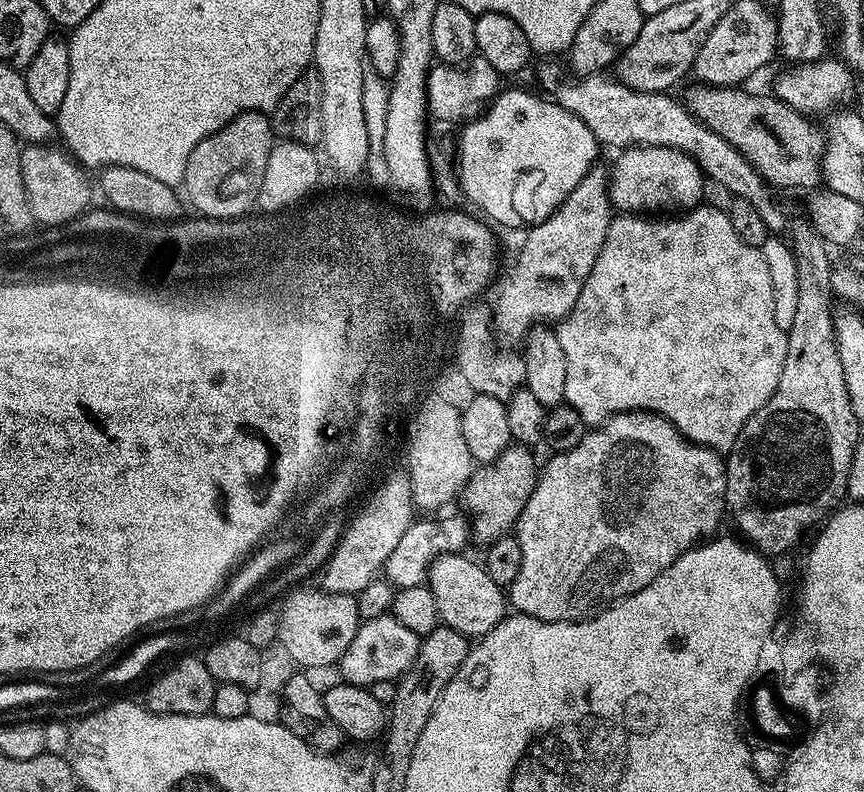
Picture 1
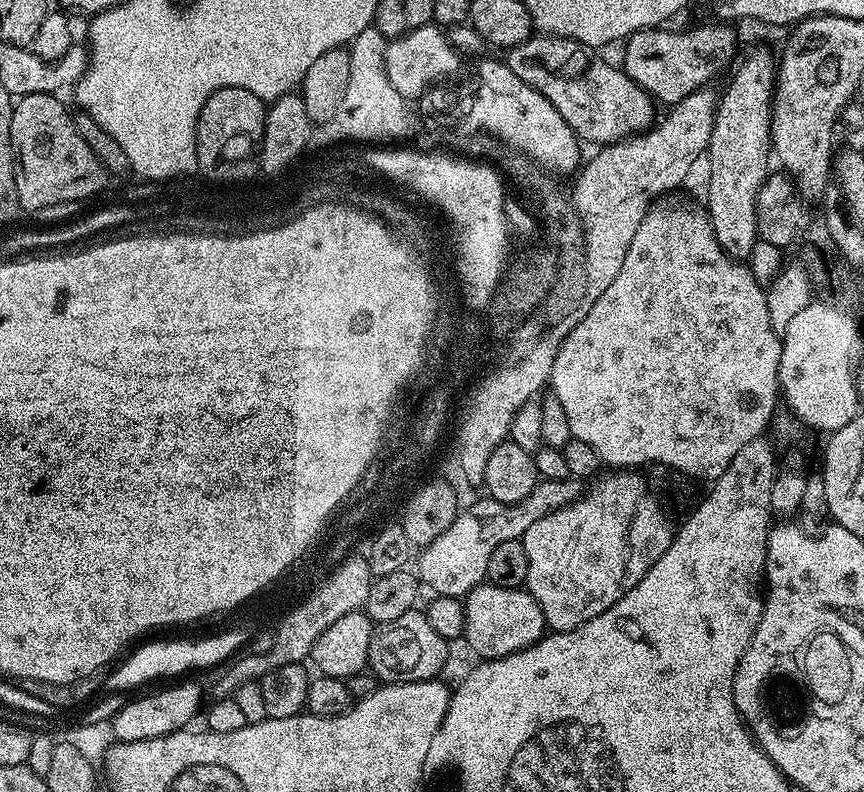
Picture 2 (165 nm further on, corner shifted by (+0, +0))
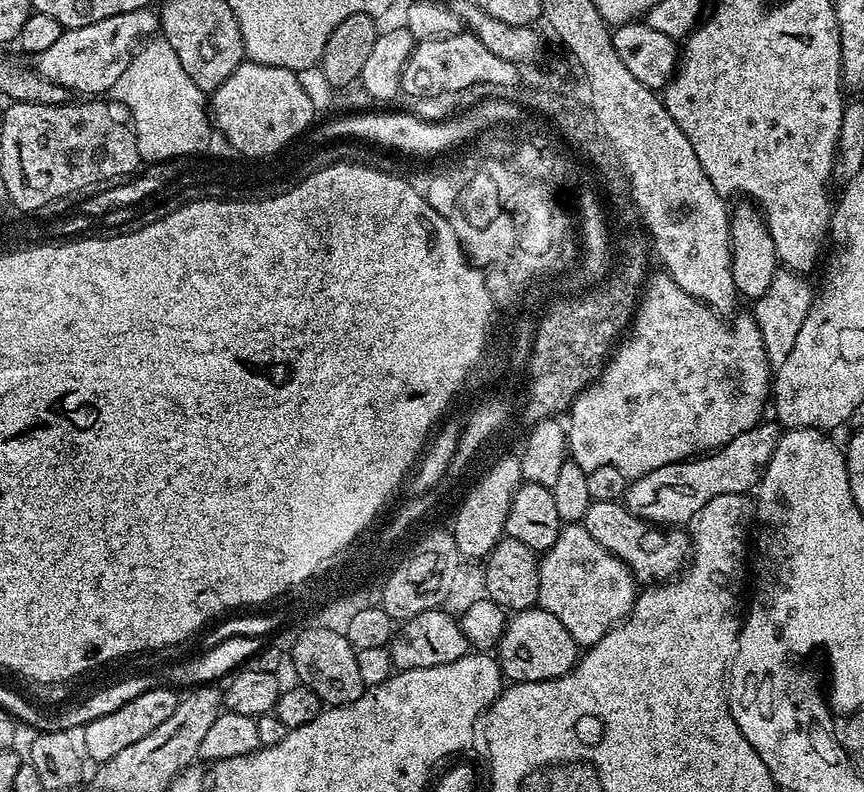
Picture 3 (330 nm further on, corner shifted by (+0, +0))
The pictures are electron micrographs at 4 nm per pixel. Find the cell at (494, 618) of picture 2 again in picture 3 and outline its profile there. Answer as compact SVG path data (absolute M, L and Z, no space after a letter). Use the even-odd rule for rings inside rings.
M537 606L515 613L505 623L498 645L498 659L505 681L517 684L542 682L571 672L578 659L578 646L574 638L570 638L570 630L566 630L554 614Z

